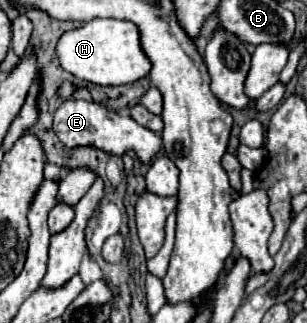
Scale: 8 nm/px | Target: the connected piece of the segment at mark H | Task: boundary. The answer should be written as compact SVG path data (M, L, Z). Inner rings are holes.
M92 19L82 27L66 31L56 45L64 71L92 85L126 85L150 73L150 61L140 49L140 35L134 23L120 19Z

